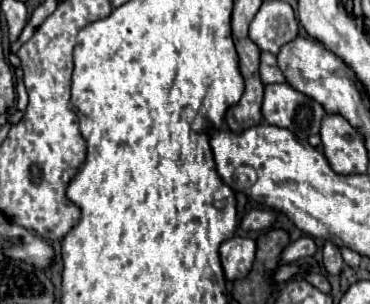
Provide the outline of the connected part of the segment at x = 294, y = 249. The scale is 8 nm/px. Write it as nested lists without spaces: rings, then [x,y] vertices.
[[[302,235],[300,239],[296,239],[294,243],[290,243],[286,247],[286,251],[282,253],[282,261],[284,263],[292,263],[292,261],[298,261],[302,257],[312,257],[316,253],[316,243],[312,237],[308,235]]]

